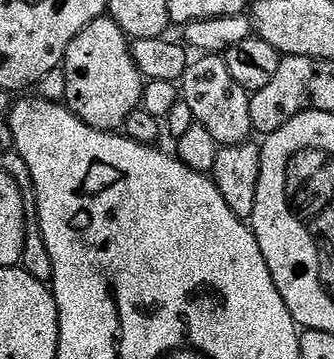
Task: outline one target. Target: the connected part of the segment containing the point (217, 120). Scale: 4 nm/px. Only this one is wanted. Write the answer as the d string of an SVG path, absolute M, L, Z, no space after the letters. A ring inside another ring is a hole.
M201 55L190 60L179 82L180 100L191 107L194 122L211 131L218 146L242 145L244 141L250 140L253 133L250 96L247 90L239 87L239 83L235 83L221 55Z

